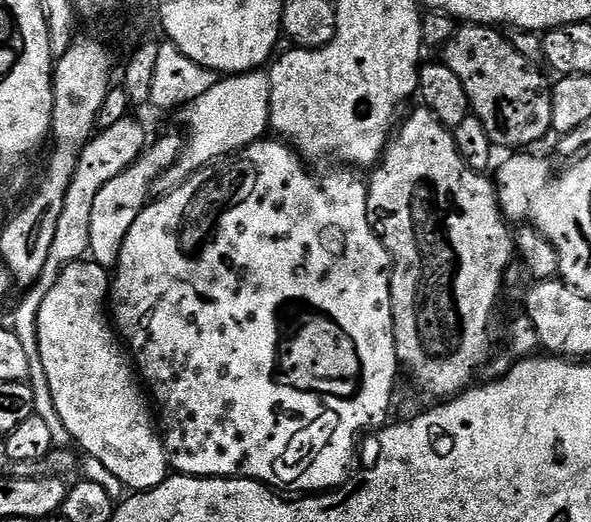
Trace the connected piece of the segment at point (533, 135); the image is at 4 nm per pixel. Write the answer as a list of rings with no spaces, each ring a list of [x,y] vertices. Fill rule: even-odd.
[[[465,24],[458,29],[458,32],[450,42],[444,43],[443,61],[445,65],[451,68],[451,72],[455,72],[455,76],[459,76],[459,84],[463,84],[463,92],[467,92],[469,97],[469,108],[472,117],[478,118],[483,124],[483,128],[487,128],[487,136],[493,141],[494,147],[501,148],[501,146],[517,146],[513,148],[533,148],[533,145],[540,140],[546,133],[547,135],[552,131],[553,125],[551,124],[551,100],[549,99],[547,90],[547,82],[545,86],[545,78],[537,71],[538,67],[527,61],[523,56],[519,56],[519,52],[515,52],[512,41],[508,37],[504,38],[500,29],[493,26],[478,26],[476,24]]]

